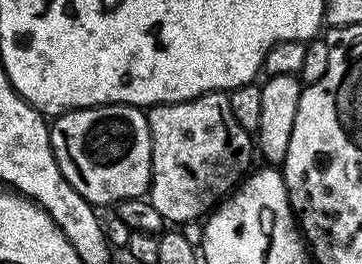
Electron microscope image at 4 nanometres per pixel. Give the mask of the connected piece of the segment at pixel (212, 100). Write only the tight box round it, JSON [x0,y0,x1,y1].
[146,92,254,224]

